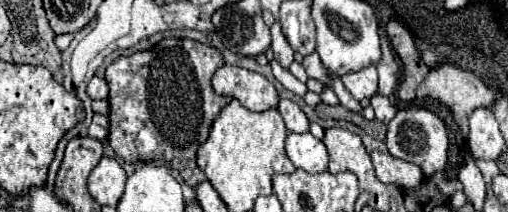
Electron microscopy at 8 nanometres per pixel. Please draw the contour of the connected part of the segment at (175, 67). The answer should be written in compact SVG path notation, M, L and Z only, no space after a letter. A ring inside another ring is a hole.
M163 39L161 43L157 43L153 49L143 51L143 53L133 53L129 57L119 57L115 59L107 71L105 71L105 81L109 87L108 101L110 104L109 112L109 145L113 147L113 151L127 163L137 163L137 161L151 161L151 159L163 159L167 161L173 169L177 169L181 173L181 177L185 179L187 185L197 187L199 183L203 183L207 177L203 175L203 171L197 167L195 159L197 159L197 149L207 141L209 137L209 129L215 121L215 117L221 113L221 109L231 101L227 95L217 95L211 87L211 77L213 73L223 65L223 57L215 47L203 45L199 41L193 39ZM175 91L195 91L195 103L191 103L189 99L183 101L179 99L179 93ZM199 95L201 95L201 123L199 123ZM141 129L149 129L153 133L153 137L157 139L157 147L151 153L139 153L137 145L135 145L135 137L139 135Z

